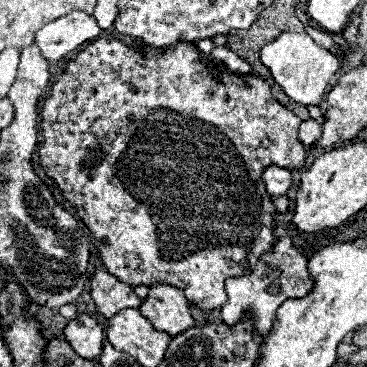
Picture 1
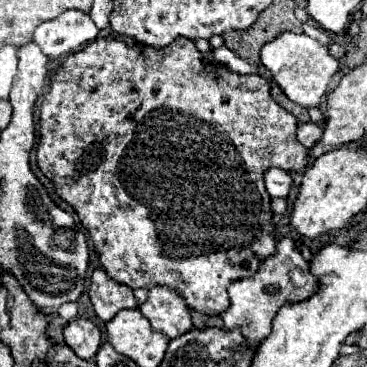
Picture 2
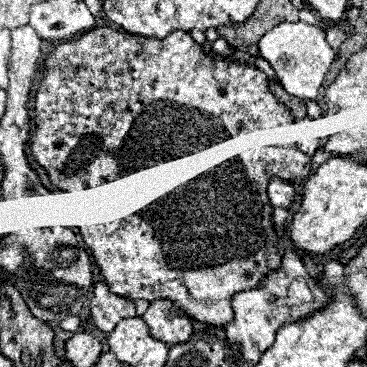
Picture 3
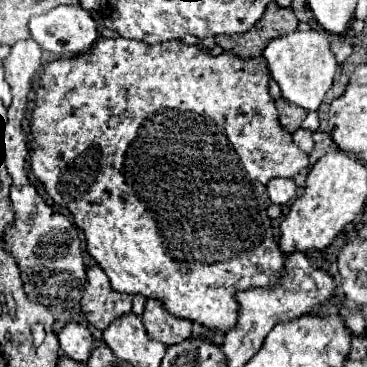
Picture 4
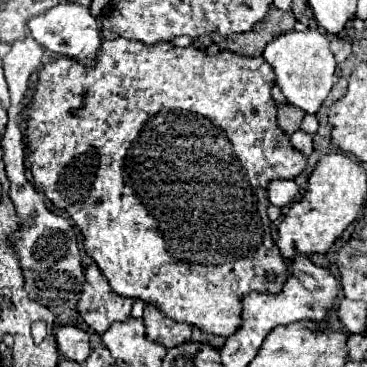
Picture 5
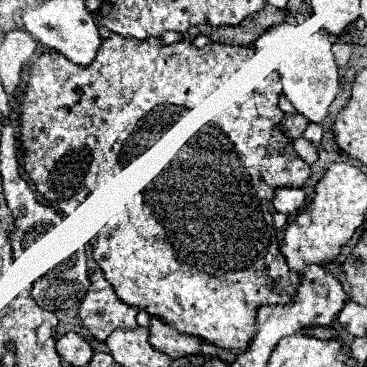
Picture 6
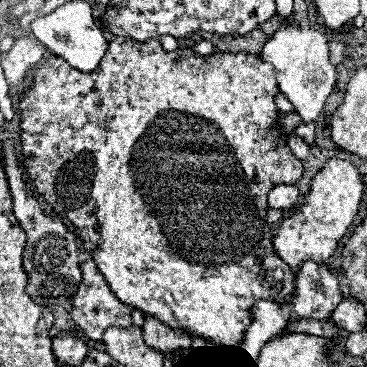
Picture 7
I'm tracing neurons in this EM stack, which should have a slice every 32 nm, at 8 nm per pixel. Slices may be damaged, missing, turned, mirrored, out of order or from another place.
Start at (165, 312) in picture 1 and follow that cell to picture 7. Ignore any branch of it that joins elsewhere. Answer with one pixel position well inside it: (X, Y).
(164, 339)

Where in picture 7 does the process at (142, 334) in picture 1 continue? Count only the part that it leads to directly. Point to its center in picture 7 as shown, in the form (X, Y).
(126, 345)

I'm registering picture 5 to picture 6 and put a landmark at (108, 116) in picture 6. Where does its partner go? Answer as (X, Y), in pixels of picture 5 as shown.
(113, 121)

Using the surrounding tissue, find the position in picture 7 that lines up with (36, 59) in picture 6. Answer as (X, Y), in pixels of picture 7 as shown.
(43, 66)

